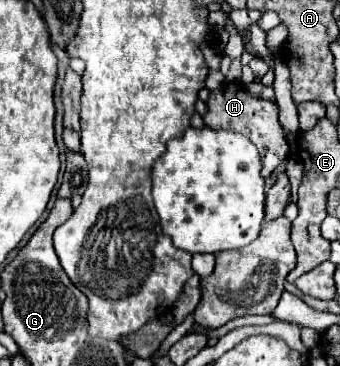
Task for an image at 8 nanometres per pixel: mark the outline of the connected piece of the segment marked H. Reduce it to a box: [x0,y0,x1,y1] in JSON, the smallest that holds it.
[203,82,290,178]

